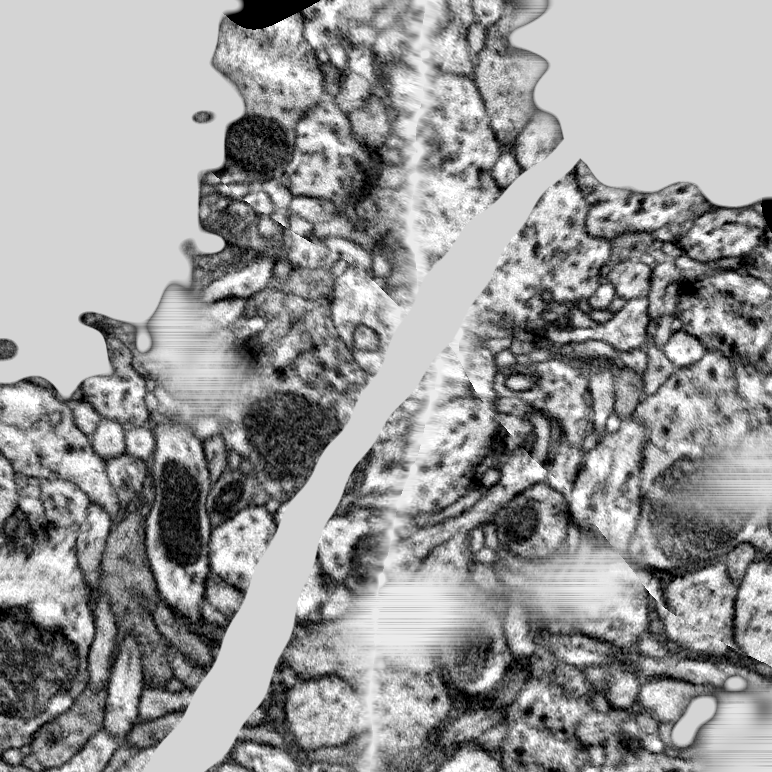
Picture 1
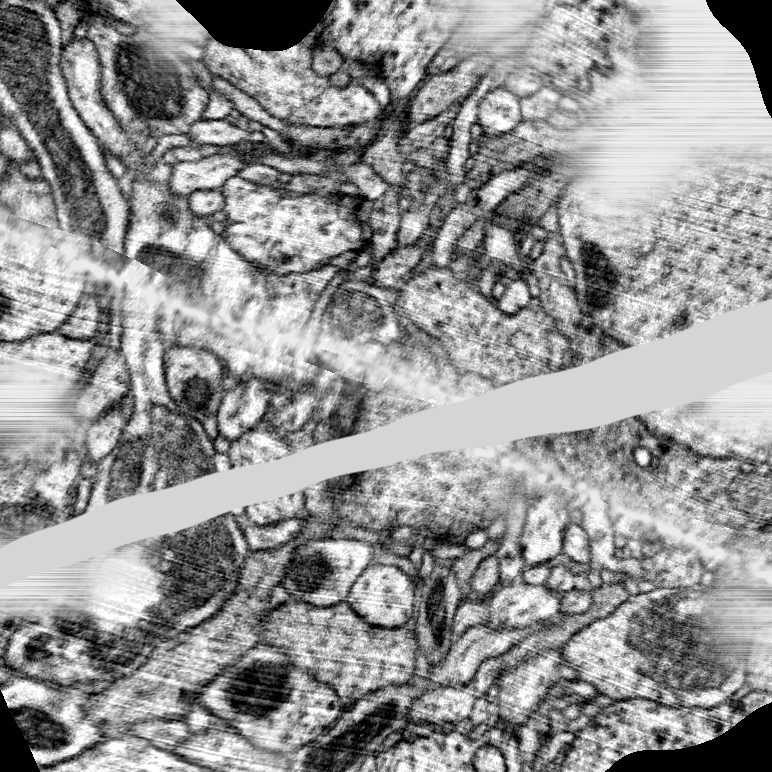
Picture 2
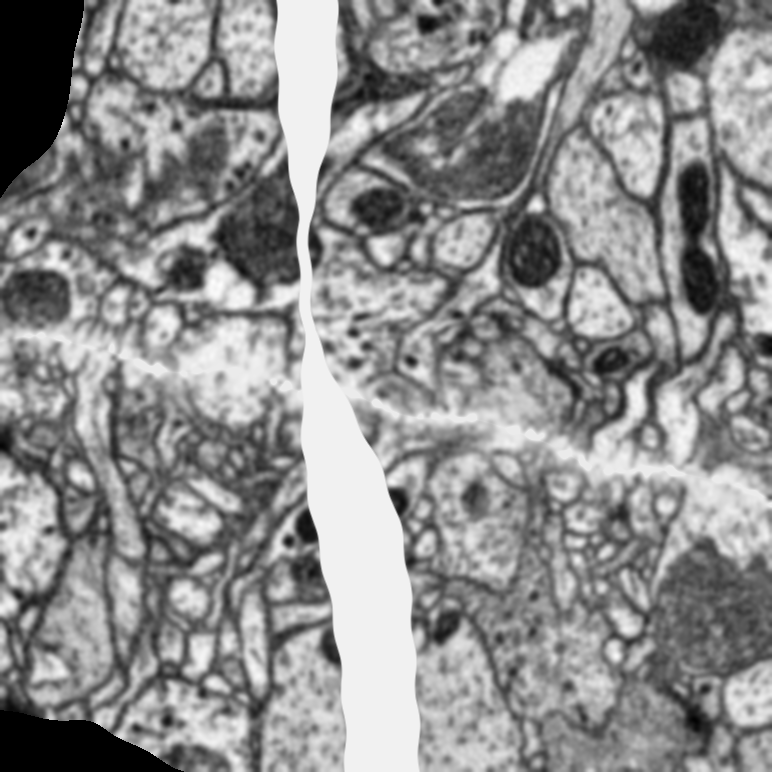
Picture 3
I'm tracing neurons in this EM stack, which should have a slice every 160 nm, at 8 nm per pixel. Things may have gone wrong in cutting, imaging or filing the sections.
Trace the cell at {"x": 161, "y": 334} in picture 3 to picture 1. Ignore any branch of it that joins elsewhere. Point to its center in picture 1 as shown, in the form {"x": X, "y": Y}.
{"x": 629, "y": 327}

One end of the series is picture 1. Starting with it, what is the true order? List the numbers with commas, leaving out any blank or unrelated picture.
1, 3, 2

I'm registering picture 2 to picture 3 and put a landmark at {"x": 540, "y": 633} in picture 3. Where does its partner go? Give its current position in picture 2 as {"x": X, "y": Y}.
{"x": 646, "y": 482}

